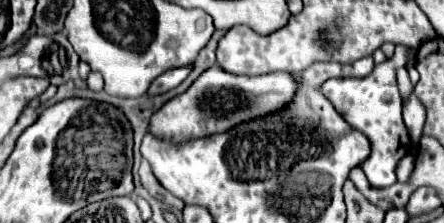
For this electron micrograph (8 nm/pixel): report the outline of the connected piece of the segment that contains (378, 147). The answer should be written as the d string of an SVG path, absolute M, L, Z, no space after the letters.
M397 44L393 58L375 66L373 74L365 78L333 78L327 80L321 90L325 98L335 106L335 110L355 128L361 130L371 142L371 154L361 164L361 170L367 174L369 182L377 188L387 188L397 182L397 164L403 156L409 154L411 138L401 118L401 96L395 82L395 72L399 66L405 66L411 56L415 56L415 48Z

